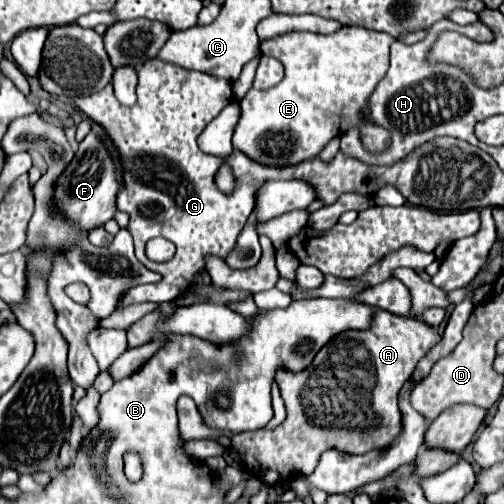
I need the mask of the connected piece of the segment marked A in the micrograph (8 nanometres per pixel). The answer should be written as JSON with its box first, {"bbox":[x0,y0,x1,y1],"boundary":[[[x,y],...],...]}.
{"bbox":[230,310,440,486],"boundary":[[[378,310],[368,330],[338,334],[302,372],[278,368],[276,382],[286,404],[286,420],[274,430],[232,436],[230,448],[242,454],[252,476],[270,486],[288,480],[288,474],[310,474],[320,454],[330,448],[348,454],[388,448],[402,432],[398,392],[420,358],[438,342],[440,334],[422,320]]]}

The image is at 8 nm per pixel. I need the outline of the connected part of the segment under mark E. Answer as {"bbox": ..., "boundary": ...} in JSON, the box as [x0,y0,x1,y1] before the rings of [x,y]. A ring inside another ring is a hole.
{"bbox":[232,26,394,166],"boundary":[[[342,26],[332,34],[314,34],[314,32],[286,32],[264,40],[260,44],[262,54],[274,56],[280,62],[286,62],[286,74],[280,84],[270,90],[248,90],[240,100],[240,122],[234,130],[232,144],[242,150],[246,156],[260,164],[270,166],[290,166],[302,160],[314,158],[334,136],[346,132],[352,124],[360,122],[360,110],[366,106],[368,96],[376,84],[384,78],[388,70],[388,54],[394,38],[386,32],[366,30],[358,26]]]}

